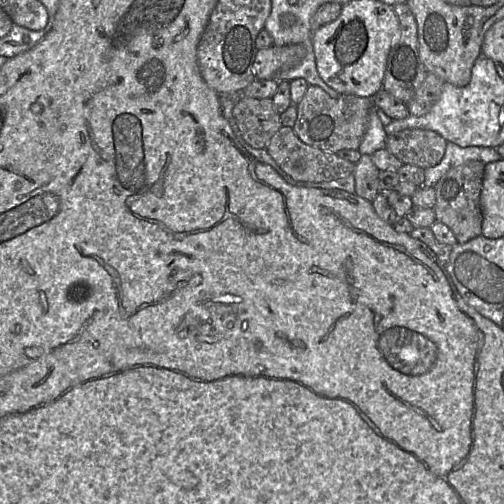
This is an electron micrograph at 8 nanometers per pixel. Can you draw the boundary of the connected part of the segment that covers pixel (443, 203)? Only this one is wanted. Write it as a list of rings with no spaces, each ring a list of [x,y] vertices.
[[[477,160],[467,161],[453,167],[433,186],[436,202],[433,207],[436,221],[446,225],[454,234],[458,243],[466,243],[482,234],[482,192],[484,163]]]

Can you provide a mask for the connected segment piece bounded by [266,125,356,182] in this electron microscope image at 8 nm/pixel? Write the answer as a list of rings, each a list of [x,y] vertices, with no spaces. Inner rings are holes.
[[[283,126],[271,137],[266,147],[269,155],[291,178],[303,182],[329,182],[346,178],[354,172],[355,164],[302,142],[292,127]]]

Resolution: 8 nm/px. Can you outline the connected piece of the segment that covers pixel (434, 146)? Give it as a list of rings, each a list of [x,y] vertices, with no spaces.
[[[408,128],[387,135],[385,148],[403,164],[427,169],[442,160],[446,145],[447,141],[435,131]]]

